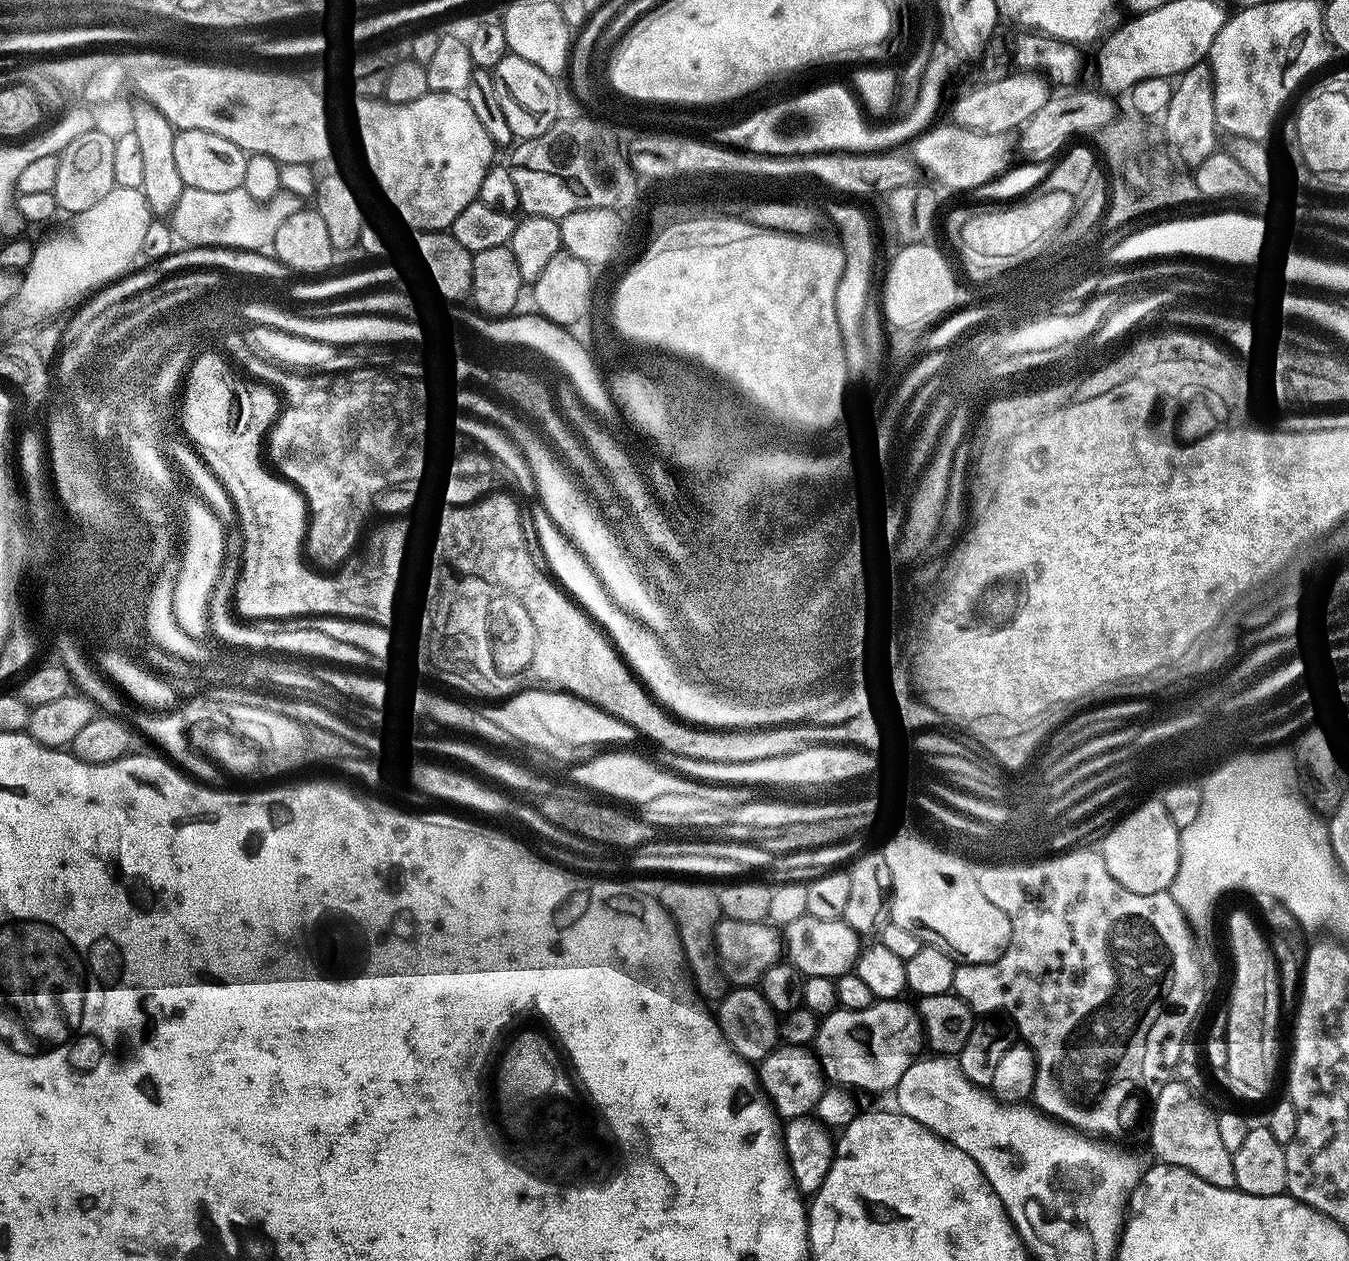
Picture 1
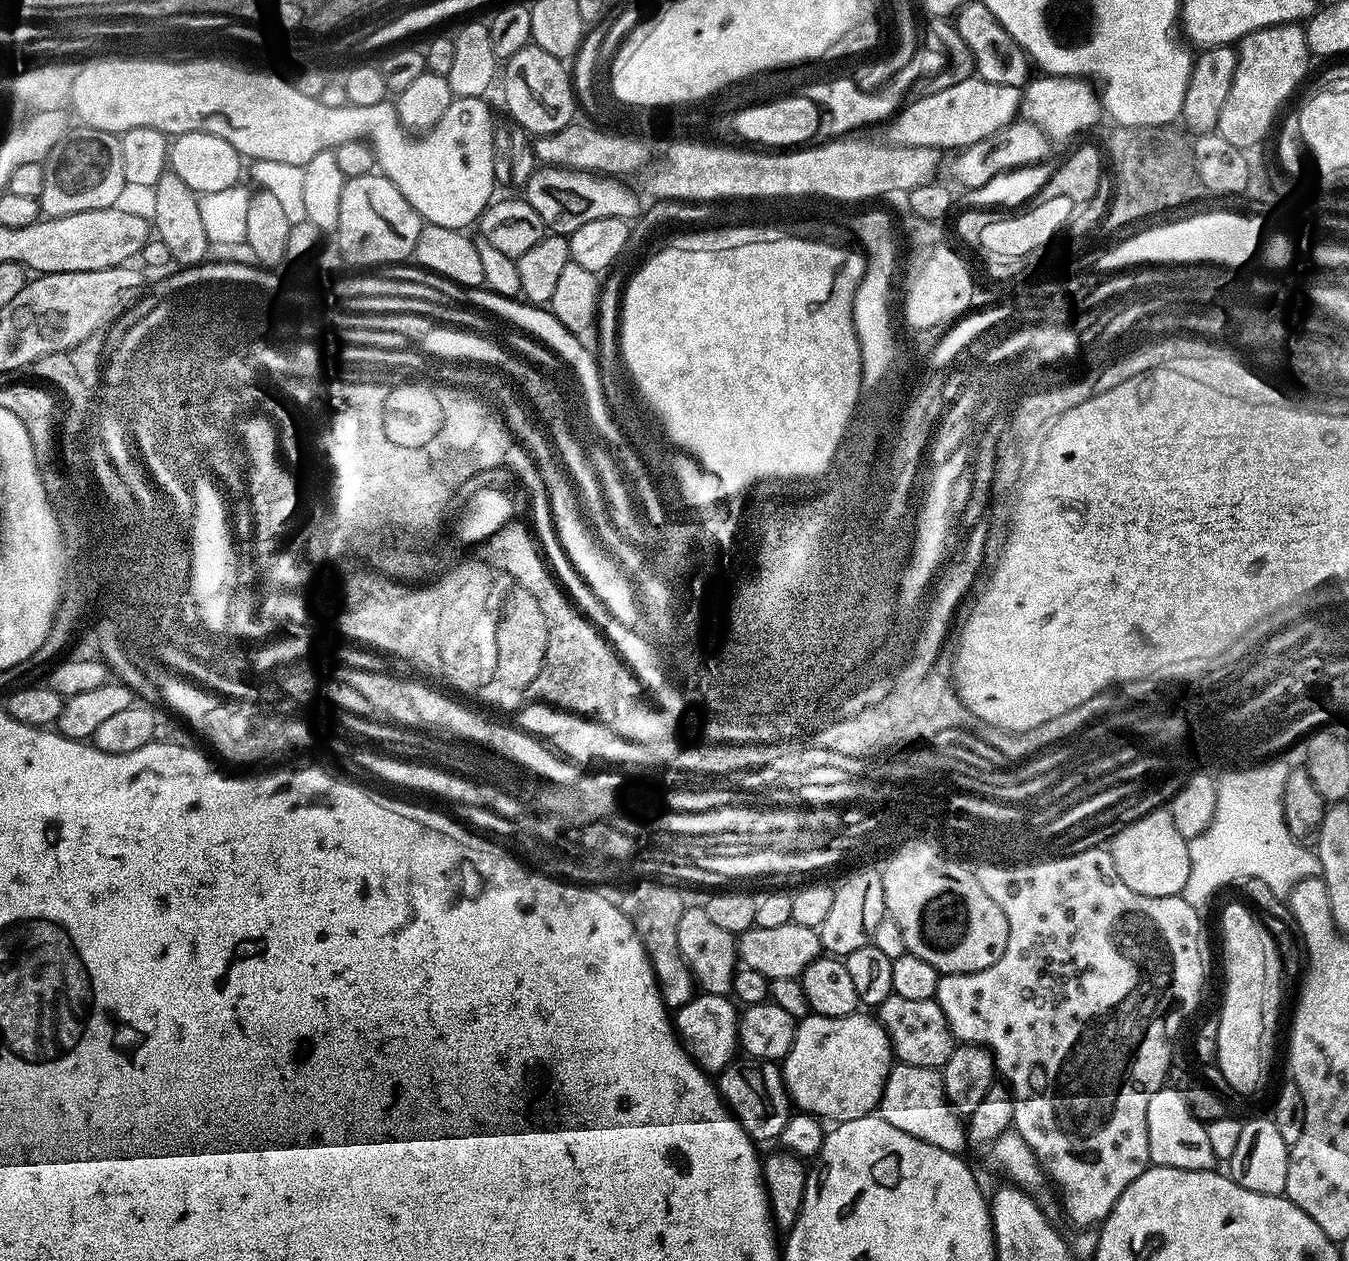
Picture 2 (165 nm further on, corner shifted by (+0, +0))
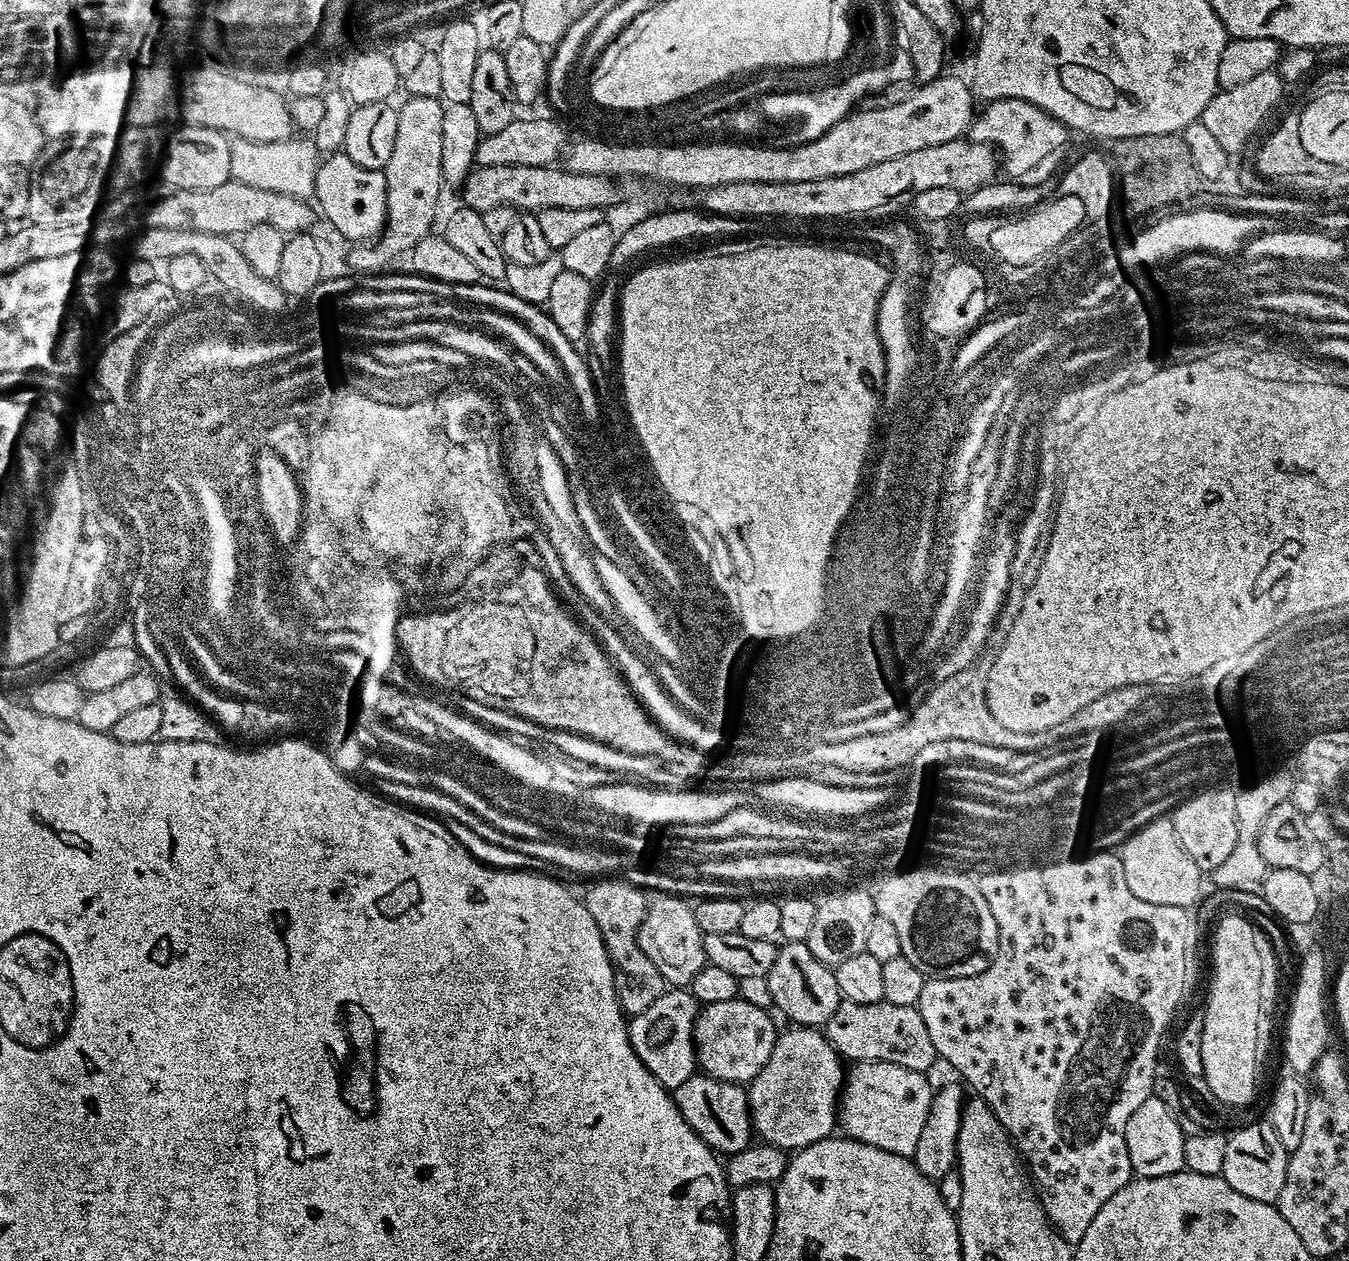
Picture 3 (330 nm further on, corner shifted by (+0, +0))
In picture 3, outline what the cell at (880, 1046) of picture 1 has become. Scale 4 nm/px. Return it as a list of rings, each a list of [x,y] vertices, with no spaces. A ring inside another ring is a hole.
[[[812,1026],[789,1029],[789,1032],[781,1031],[777,1035],[766,1066],[762,1066],[746,1091],[755,1135],[763,1143],[785,1150],[799,1150],[833,1135],[838,1124],[846,1064],[823,1031]]]

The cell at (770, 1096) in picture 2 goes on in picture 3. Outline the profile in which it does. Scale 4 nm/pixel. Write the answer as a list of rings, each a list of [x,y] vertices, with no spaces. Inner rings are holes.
[[[697,1074],[686,1078],[686,1082],[682,1082],[682,1086],[675,1088],[674,1099],[682,1118],[686,1118],[690,1130],[694,1130],[694,1134],[698,1134],[702,1138],[702,1142],[706,1142],[708,1147],[717,1153],[731,1154],[733,1152],[741,1152],[746,1150],[749,1144],[753,1143],[752,1108],[748,1104],[748,1093],[741,1085],[731,1084],[713,1076]]]

